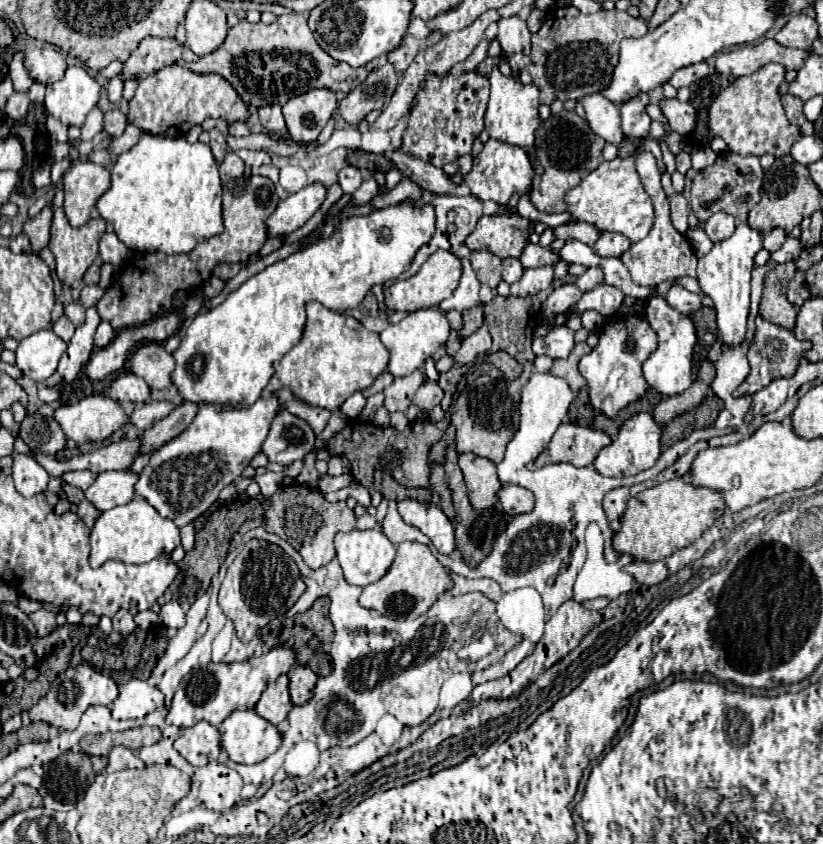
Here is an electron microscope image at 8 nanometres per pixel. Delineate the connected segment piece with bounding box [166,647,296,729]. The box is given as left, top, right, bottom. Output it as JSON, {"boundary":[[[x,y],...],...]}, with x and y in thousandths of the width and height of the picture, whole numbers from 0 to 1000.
{"boundary":[[[333,767],[316,778],[304,778],[294,786],[253,786],[250,790],[236,790],[216,812],[209,835],[204,838],[202,857],[214,861],[233,861],[241,854],[267,859],[287,840],[306,840],[326,809],[350,797],[360,788],[357,771],[350,767]]]}

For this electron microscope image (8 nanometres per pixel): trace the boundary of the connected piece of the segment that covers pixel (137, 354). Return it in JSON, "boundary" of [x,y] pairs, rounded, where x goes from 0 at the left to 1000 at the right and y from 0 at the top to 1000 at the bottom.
{"boundary":[[[190,404],[173,406],[158,423],[158,440],[173,447],[185,461],[207,459],[207,442],[211,437],[211,425],[202,418],[199,409]]]}

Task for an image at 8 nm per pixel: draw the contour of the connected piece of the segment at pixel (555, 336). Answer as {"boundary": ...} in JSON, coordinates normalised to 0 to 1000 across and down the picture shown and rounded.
{"boundary":[[[690,387],[671,390],[666,397],[651,399],[646,406],[651,421],[668,421],[671,425],[690,423],[695,411],[697,411],[697,392]]]}

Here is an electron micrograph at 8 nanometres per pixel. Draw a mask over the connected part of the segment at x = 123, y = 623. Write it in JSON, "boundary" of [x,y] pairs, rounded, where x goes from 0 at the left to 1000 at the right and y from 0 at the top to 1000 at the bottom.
{"boundary":[[[146,722],[146,724],[136,731],[136,741],[139,741],[139,748],[143,748],[146,752],[156,752],[156,750],[160,750],[163,743],[165,743],[160,729],[158,729],[153,722]]]}

